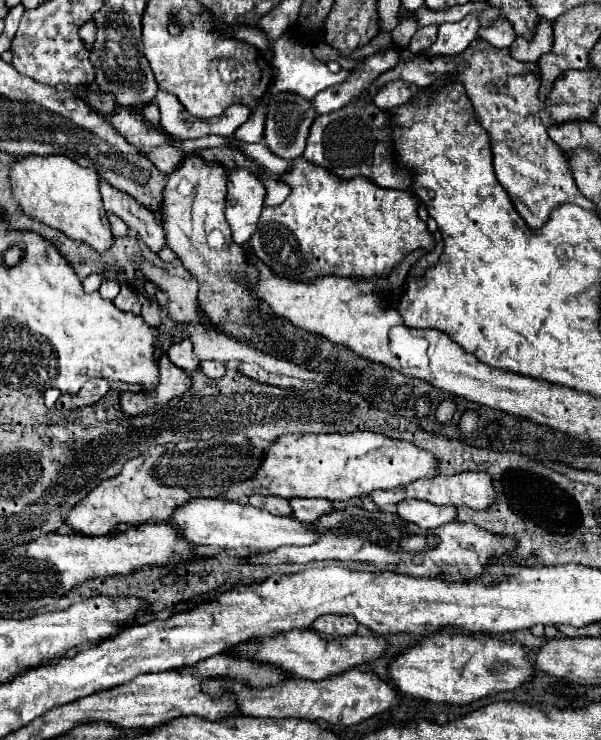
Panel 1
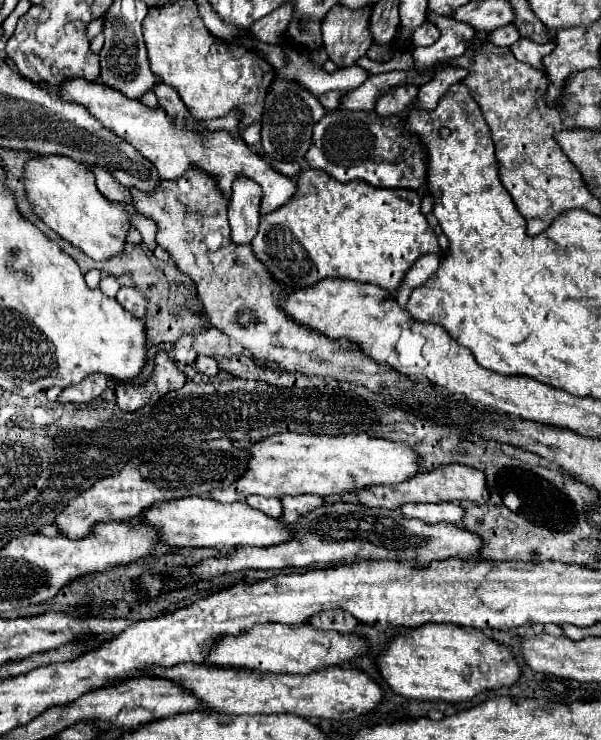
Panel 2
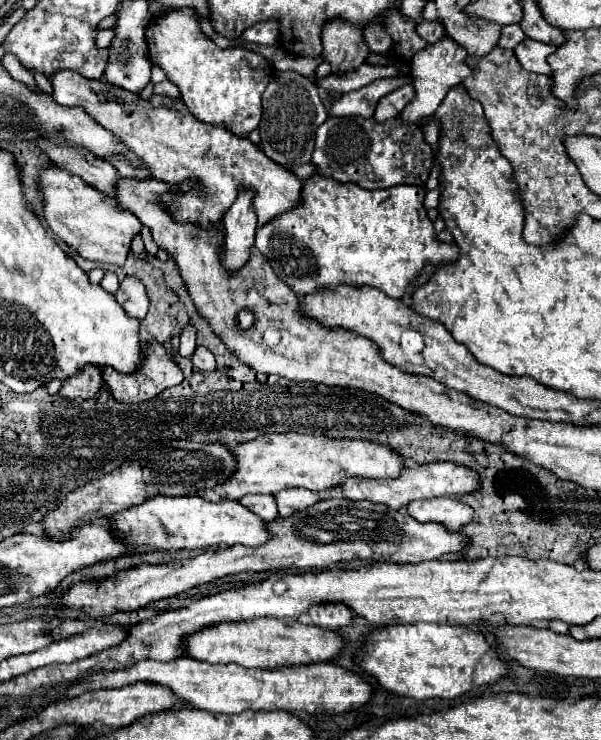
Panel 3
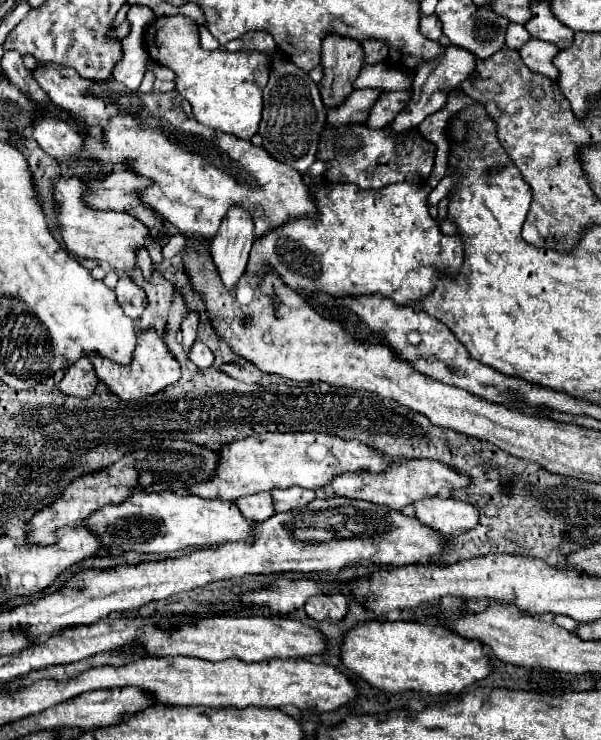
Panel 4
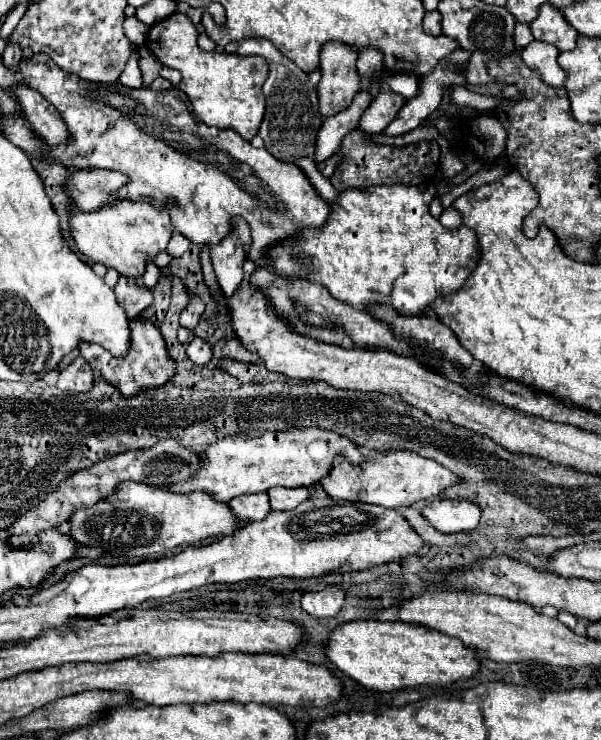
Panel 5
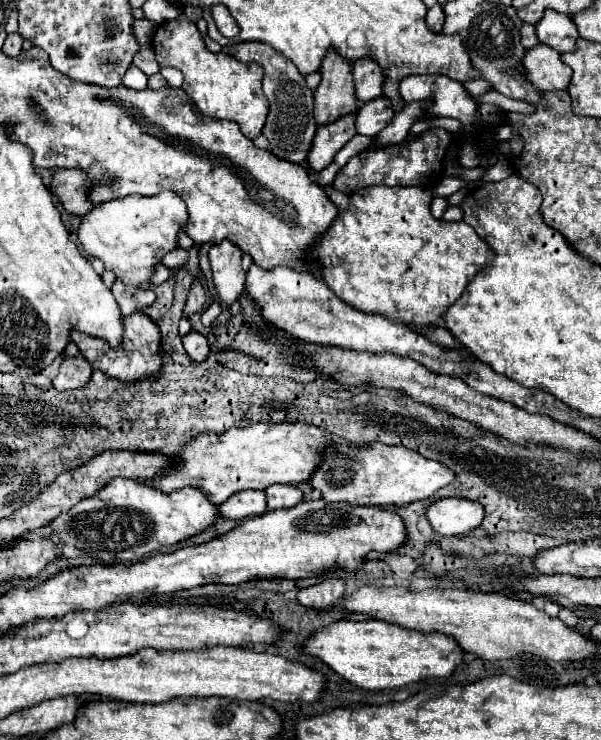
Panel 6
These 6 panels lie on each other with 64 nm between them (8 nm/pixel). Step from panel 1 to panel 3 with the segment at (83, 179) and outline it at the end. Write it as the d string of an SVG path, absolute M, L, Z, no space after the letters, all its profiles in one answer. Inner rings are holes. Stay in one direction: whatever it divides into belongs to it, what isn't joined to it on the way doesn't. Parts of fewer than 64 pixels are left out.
M52 162L40 172L38 186L42 190L46 224L64 244L76 250L82 258L120 266L124 264L130 250L130 240L142 226L132 212L124 212L114 198L104 196L94 186L80 180L80 176L70 174L66 168Z

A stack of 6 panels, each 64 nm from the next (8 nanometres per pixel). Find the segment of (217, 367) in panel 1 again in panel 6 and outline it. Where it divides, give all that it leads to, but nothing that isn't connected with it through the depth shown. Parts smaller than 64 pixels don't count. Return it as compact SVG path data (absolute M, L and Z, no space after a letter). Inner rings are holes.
M192 330L182 342L184 342L184 350L186 350L186 354L188 354L194 362L204 362L204 360L210 356L208 342L206 342L206 338L204 338L200 332Z

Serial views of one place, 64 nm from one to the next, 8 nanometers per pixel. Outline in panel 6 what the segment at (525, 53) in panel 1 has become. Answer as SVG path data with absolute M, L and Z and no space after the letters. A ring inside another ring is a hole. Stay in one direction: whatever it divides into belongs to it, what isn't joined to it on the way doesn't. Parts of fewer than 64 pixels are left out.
M536 44L536 48L526 50L522 62L528 70L528 80L542 92L568 88L572 70L562 64L560 54L554 48L548 48L546 44Z

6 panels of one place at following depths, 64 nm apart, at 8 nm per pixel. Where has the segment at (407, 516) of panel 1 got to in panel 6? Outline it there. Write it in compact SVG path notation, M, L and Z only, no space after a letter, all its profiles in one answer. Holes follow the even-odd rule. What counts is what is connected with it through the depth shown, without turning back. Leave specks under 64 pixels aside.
M442 498L428 506L426 516L442 536L456 536L476 530L484 518L484 508L480 502L464 498Z

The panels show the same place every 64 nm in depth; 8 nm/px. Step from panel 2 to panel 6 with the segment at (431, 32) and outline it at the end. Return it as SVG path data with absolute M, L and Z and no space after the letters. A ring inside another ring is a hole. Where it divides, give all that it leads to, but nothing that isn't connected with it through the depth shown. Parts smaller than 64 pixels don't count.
M436 4L428 10L426 14L426 26L432 30L432 32L440 32L442 30L442 22L444 22L444 12L442 12L442 6Z

